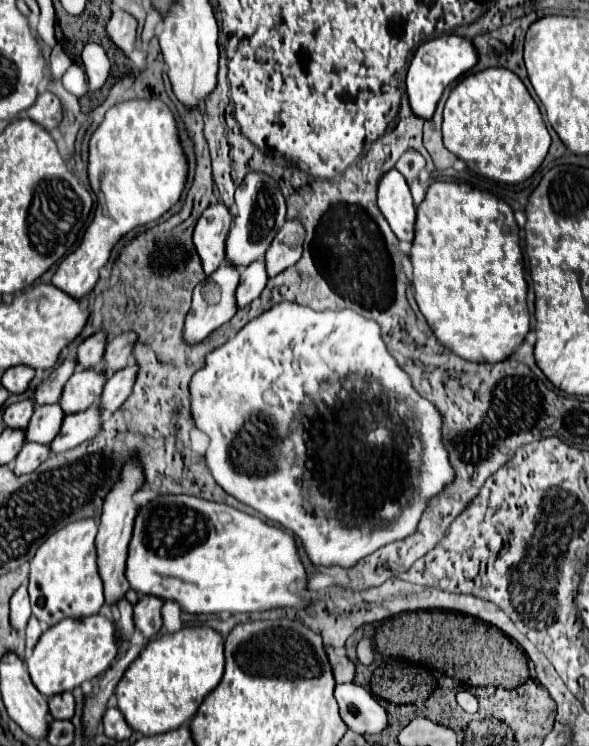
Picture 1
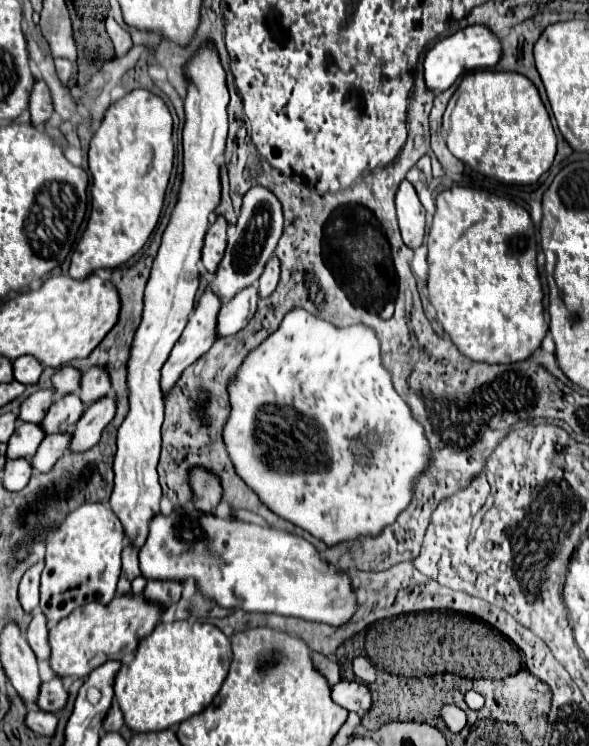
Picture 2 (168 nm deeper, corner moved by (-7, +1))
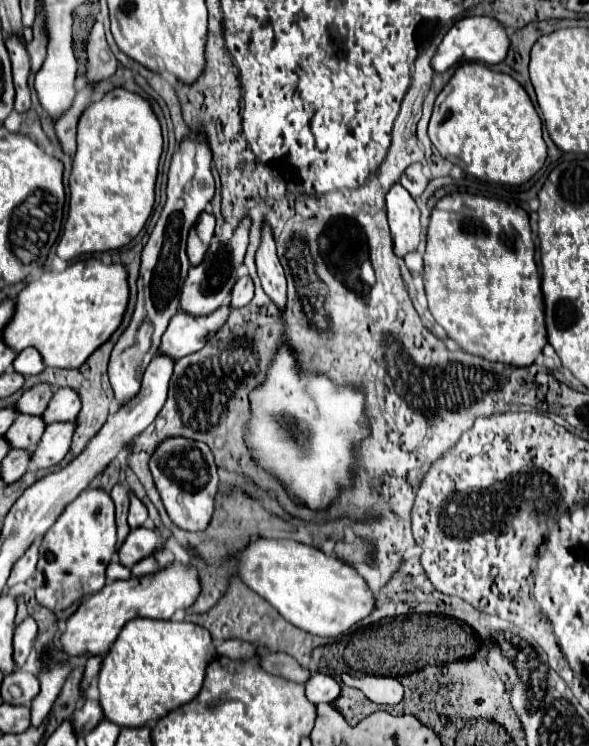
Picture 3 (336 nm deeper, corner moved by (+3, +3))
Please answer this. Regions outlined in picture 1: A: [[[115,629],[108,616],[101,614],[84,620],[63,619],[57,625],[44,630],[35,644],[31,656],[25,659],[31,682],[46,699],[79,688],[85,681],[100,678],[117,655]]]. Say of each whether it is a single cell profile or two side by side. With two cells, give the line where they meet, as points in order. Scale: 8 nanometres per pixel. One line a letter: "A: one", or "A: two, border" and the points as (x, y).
A: one

